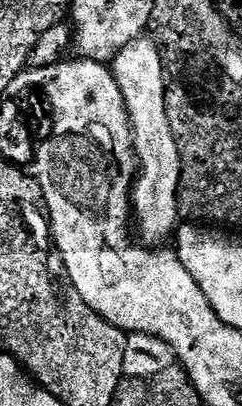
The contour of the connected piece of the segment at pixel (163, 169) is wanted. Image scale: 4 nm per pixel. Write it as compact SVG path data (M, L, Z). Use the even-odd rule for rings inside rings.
M143 39L126 45L115 60L111 61L112 73L120 87L122 98L128 107L132 123L132 144L136 147L138 175L132 190L134 220L140 223L140 232L147 243L160 246L164 239L171 237L181 219L180 203L180 155L174 134L170 130L170 118L166 118L166 94L164 93L164 63L160 47L154 42L144 48Z

